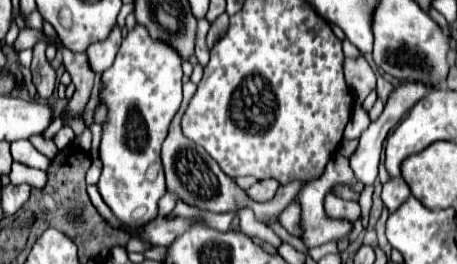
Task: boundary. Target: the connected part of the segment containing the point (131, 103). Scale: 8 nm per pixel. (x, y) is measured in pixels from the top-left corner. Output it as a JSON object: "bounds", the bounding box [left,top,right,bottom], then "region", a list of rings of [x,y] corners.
{"bounds":[97,24,183,226],"region":[[[135,24],[135,28],[125,34],[113,66],[101,74],[99,100],[107,106],[107,118],[103,122],[103,132],[101,132],[99,158],[103,162],[103,170],[101,170],[97,188],[99,188],[103,202],[111,208],[111,212],[123,224],[141,226],[141,224],[147,224],[149,220],[153,220],[157,216],[157,202],[167,190],[159,152],[161,152],[161,144],[167,136],[169,120],[173,120],[173,116],[181,104],[181,76],[183,76],[181,62],[183,60],[181,60],[179,52],[171,44],[153,40],[145,26]]]}

